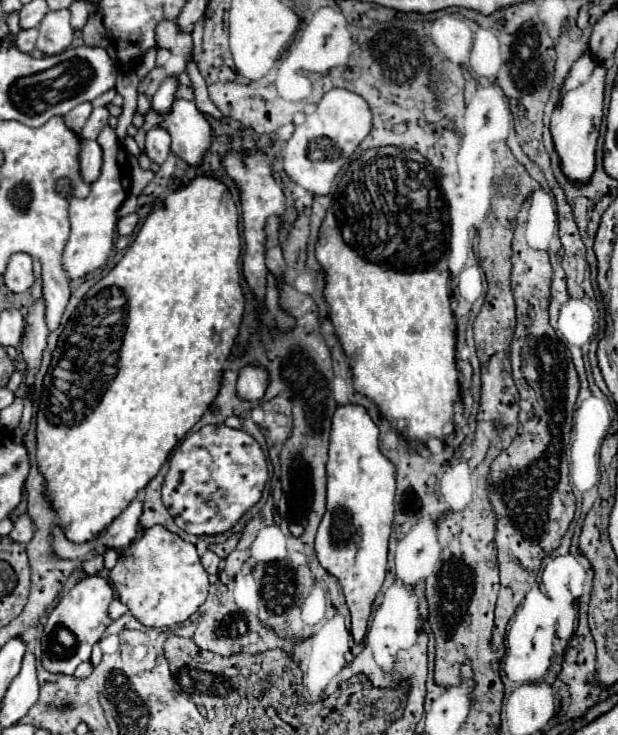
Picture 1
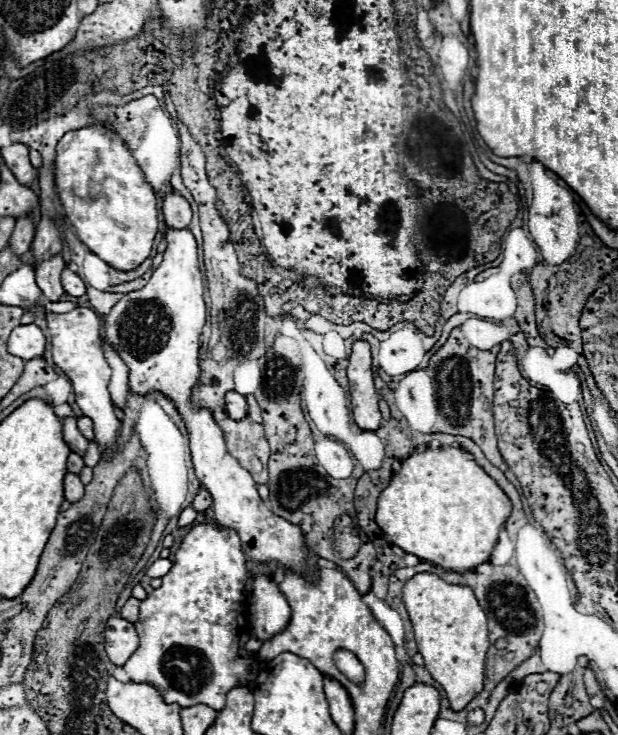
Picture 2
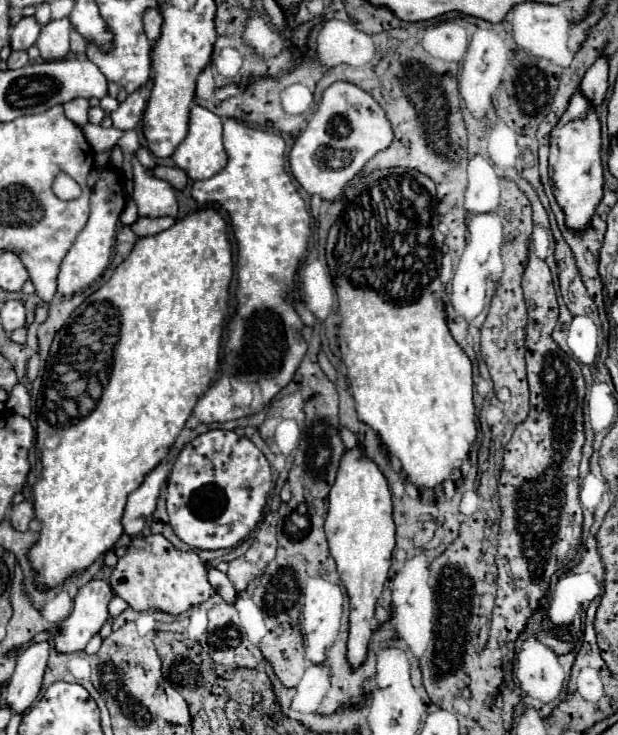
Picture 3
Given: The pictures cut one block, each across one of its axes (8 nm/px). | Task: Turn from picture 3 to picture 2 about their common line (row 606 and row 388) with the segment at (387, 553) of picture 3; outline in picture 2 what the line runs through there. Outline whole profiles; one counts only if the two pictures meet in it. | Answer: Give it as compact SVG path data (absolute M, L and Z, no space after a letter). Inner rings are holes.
M358 340L352 346L348 360L348 380L352 418L356 426L362 430L378 430L382 416L378 410L378 392L374 388L370 344L364 340Z

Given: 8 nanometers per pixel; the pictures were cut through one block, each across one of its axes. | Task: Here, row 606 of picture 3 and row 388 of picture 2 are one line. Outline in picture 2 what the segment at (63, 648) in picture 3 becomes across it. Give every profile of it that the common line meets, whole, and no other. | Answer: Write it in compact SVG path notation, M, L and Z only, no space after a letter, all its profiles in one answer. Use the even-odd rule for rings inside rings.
M90 308L86 310L70 310L64 314L48 312L48 334L50 334L50 352L52 362L56 368L60 368L74 386L76 404L82 410L84 416L92 418L94 422L94 434L100 444L100 450L110 450L118 442L118 428L120 420L114 416L112 400L108 394L108 382L110 382L110 366L104 360L104 352L100 348L100 316L94 314Z

